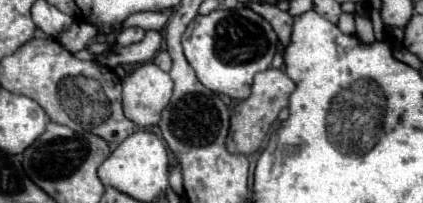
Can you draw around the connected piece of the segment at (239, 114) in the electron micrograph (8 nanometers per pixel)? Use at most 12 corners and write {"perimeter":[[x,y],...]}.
{"perimeter":[[279,68],[253,80],[231,116],[227,150],[257,152],[295,82]]}

